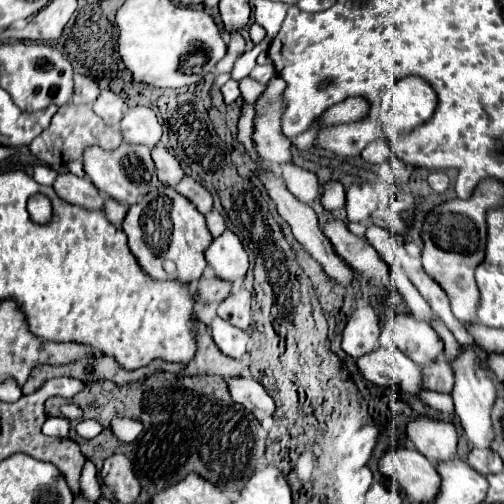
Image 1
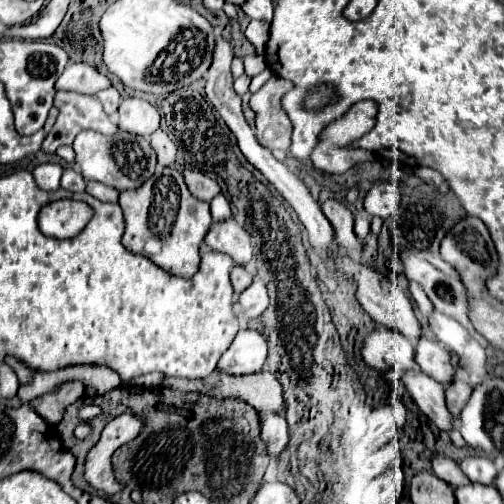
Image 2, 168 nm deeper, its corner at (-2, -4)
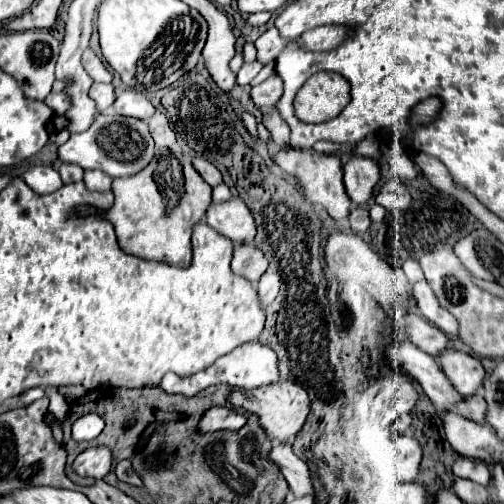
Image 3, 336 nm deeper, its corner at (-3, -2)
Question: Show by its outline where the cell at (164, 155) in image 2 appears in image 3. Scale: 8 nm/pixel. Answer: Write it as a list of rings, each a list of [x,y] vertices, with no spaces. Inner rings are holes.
[[[155,112],[155,116],[149,118],[149,130],[151,130],[151,136],[155,140],[155,146],[159,144],[159,146],[165,146],[165,148],[171,148],[175,144],[175,132],[171,130],[165,114]],[[153,124],[155,124],[155,128],[151,128]]]

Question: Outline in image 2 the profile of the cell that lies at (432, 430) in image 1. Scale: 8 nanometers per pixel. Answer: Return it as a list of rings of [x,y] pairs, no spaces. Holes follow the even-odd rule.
[[[434,454],[432,456],[432,472],[446,480],[448,484],[452,486],[458,486],[458,484],[468,484],[468,476],[462,472],[462,468],[458,466],[456,460],[452,460],[450,456],[444,456],[444,454]]]

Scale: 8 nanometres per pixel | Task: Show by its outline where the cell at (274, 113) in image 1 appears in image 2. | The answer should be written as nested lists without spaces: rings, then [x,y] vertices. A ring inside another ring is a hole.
[[[272,76],[250,98],[250,108],[256,114],[256,138],[268,150],[288,150],[291,145],[292,123],[282,112],[282,96],[294,84],[280,76]]]

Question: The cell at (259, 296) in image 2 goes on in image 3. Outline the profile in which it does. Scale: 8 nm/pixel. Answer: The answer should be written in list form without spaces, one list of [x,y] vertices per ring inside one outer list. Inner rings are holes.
[[[265,255],[269,260],[269,266],[267,272],[261,276],[259,286],[257,286],[259,288],[259,296],[261,296],[261,308],[264,310],[275,300],[283,283],[283,276],[281,276],[281,270],[279,270],[277,256]]]

